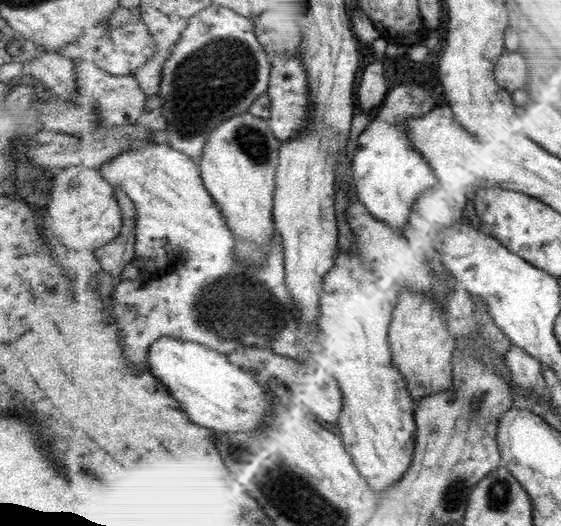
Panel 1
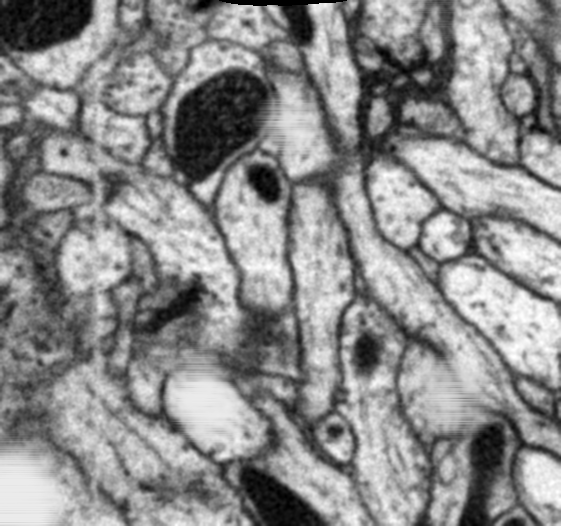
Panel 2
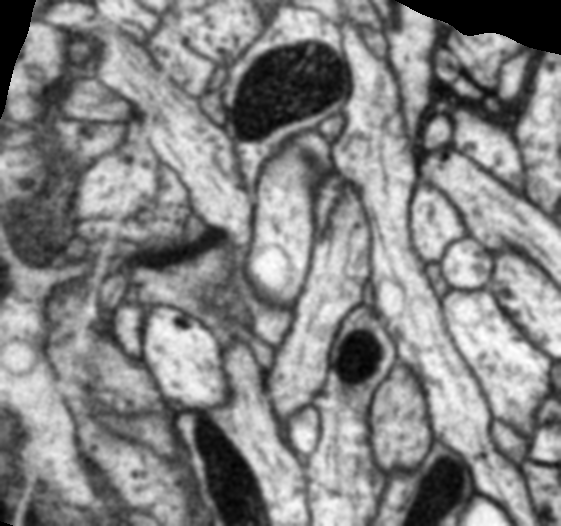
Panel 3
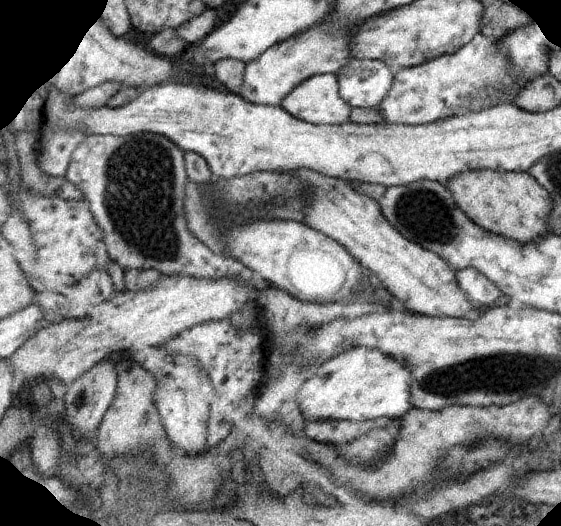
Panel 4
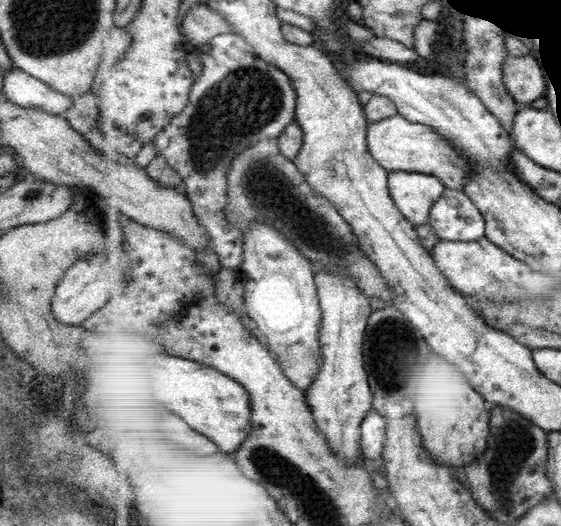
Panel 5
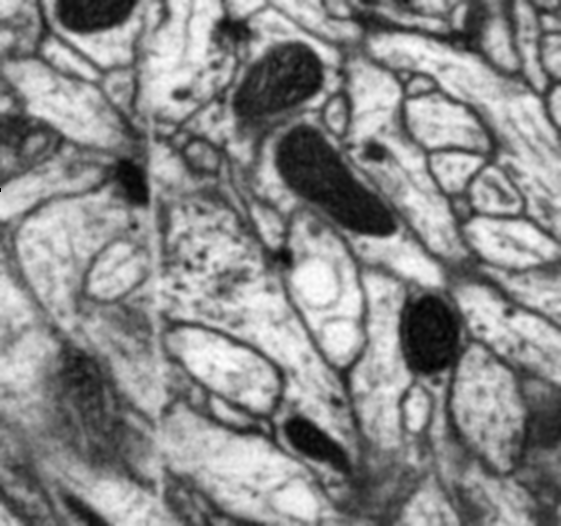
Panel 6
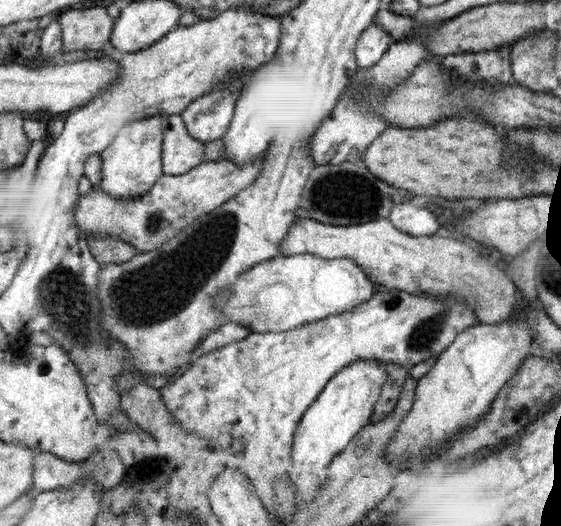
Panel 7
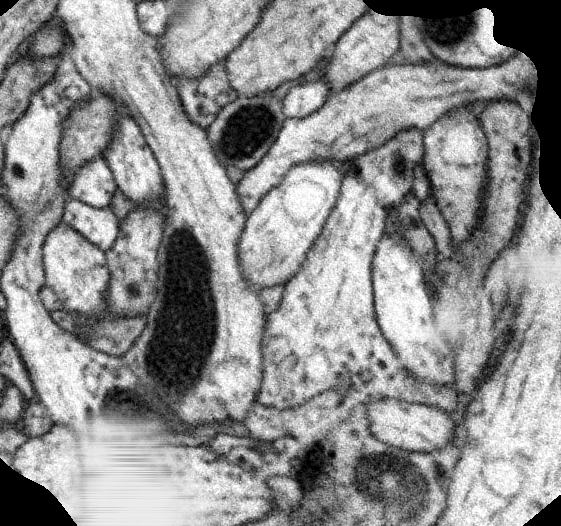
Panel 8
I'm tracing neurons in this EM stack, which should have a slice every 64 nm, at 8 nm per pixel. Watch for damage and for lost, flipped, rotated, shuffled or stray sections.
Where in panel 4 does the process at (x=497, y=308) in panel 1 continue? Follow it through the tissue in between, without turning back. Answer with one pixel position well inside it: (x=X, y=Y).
(x=446, y=85)

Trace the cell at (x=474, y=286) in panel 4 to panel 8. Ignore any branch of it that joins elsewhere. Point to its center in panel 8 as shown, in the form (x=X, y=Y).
(x=299, y=100)

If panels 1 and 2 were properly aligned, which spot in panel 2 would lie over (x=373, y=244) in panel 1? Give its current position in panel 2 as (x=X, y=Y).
(x=387, y=275)

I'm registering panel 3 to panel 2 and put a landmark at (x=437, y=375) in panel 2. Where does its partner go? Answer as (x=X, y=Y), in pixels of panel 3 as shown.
(x=416, y=397)

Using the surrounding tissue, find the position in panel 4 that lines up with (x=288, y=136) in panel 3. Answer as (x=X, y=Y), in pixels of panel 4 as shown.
(x=189, y=212)

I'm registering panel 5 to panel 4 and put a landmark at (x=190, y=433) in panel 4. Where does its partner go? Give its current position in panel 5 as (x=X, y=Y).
(x=75, y=303)

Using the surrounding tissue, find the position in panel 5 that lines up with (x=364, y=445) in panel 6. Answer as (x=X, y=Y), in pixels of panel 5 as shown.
(x=327, y=468)

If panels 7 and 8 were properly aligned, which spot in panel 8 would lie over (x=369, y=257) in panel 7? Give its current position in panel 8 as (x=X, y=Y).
(x=305, y=157)

